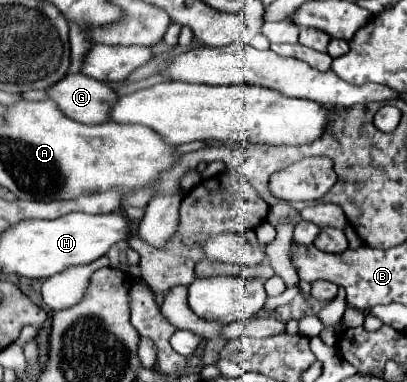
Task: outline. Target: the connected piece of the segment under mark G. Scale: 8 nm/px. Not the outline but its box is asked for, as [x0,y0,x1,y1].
[47,73,117,125]

